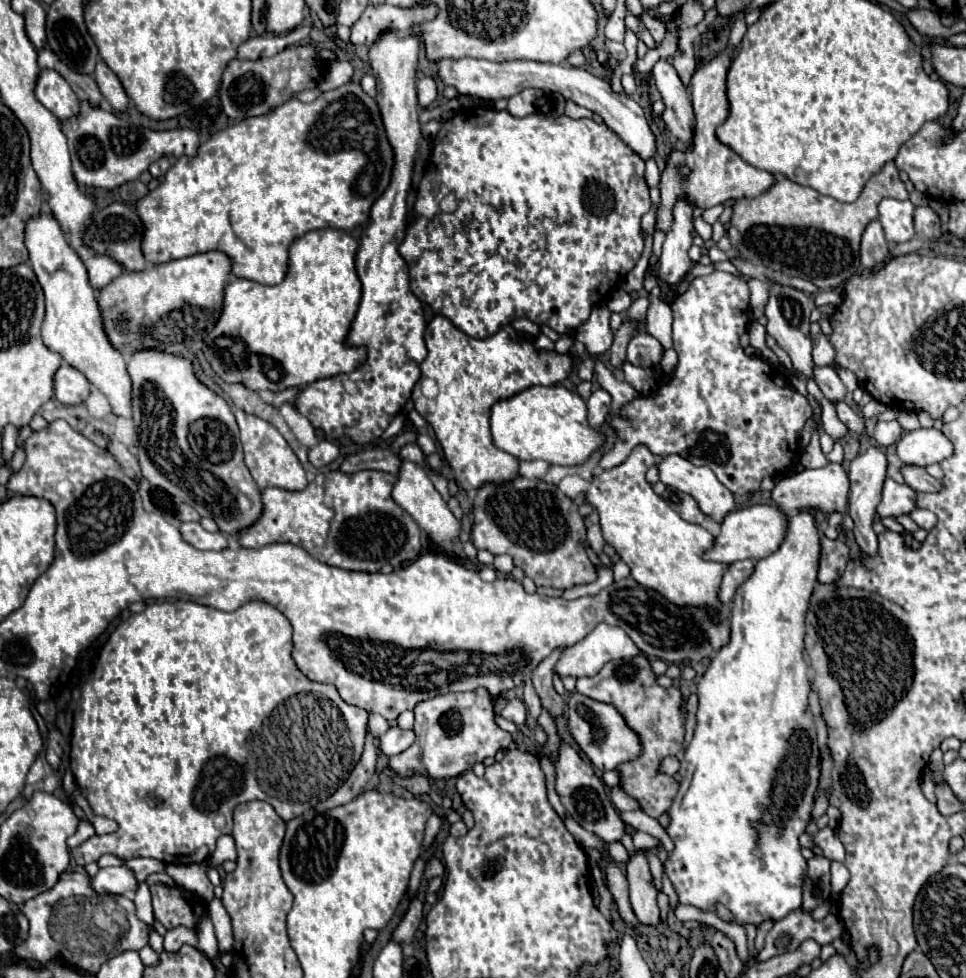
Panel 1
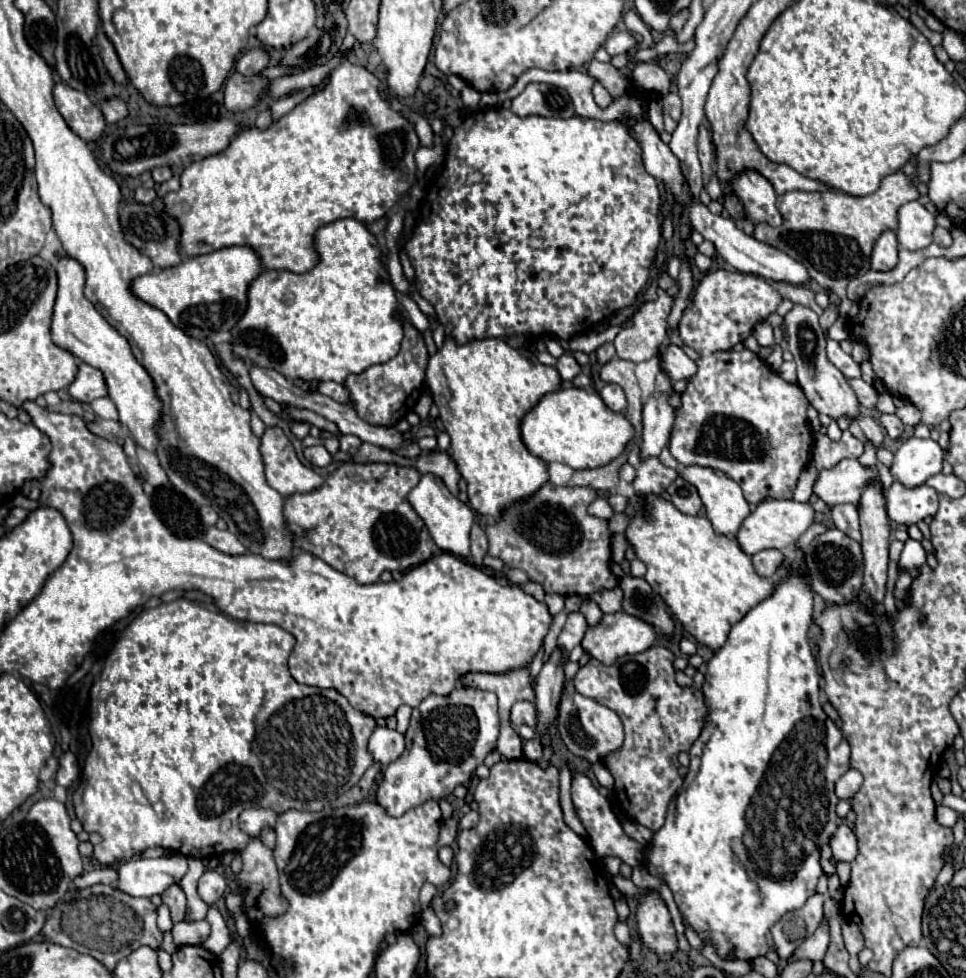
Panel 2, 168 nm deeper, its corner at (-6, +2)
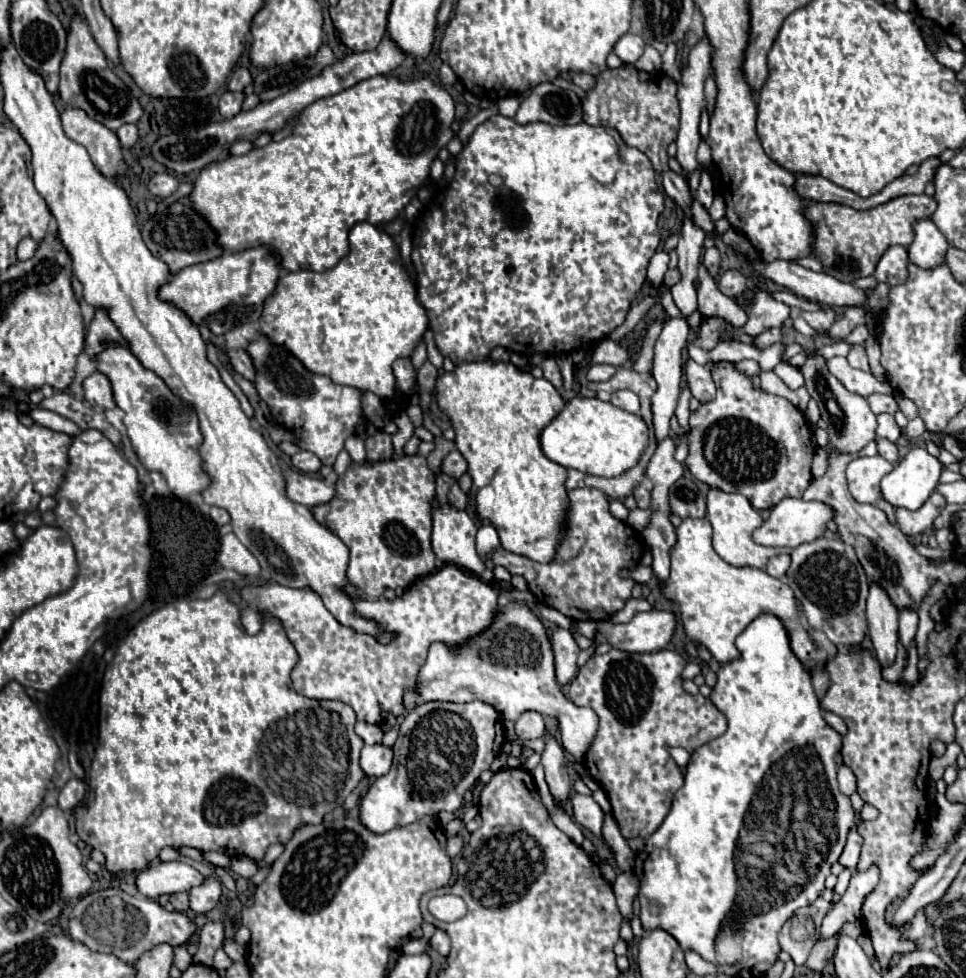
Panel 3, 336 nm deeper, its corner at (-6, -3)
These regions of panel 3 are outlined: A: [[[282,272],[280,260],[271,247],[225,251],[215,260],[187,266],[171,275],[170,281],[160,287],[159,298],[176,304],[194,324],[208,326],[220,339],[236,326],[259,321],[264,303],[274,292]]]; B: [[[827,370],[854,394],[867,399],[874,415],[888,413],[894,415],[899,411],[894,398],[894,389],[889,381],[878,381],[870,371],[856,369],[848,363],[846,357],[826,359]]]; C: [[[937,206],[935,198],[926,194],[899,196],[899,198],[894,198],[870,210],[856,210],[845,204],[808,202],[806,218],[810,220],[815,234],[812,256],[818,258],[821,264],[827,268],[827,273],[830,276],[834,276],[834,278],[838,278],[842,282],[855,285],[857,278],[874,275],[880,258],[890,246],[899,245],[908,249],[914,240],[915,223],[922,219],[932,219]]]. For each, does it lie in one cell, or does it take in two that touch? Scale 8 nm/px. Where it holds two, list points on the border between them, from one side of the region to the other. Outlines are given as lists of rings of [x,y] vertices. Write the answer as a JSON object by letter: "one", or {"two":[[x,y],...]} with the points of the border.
{"A":"one","B":{"two":[[893,394],[877,392],[872,393],[867,399]]},"C":"one"}

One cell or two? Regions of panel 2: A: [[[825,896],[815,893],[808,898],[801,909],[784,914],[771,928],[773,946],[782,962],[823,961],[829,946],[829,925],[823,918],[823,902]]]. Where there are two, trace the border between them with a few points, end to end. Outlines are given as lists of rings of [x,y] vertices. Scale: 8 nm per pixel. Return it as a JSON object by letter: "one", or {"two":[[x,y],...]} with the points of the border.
{"A":{"two":[[823,919],[818,928],[789,955],[786,961]]}}

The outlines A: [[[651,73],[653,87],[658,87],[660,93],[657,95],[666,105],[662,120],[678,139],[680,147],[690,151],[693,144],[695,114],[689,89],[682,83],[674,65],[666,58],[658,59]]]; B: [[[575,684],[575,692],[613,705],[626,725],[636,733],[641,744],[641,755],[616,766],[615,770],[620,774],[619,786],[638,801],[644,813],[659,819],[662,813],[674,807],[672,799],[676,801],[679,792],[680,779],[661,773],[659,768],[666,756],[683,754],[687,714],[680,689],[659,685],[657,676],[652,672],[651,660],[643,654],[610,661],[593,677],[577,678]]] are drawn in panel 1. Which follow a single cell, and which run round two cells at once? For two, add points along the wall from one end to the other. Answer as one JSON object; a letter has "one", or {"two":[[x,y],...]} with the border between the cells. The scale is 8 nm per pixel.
{"A":"one","B":"one"}

